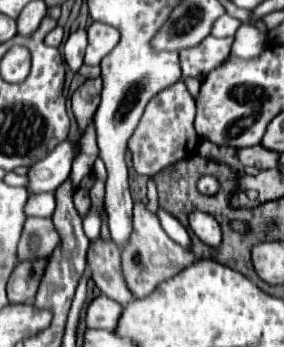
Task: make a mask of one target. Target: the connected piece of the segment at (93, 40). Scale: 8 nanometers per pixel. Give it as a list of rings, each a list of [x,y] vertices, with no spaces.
[[[94,21],[88,27],[88,49],[86,49],[84,63],[100,65],[100,61],[118,45],[118,41],[120,41],[120,33],[114,27]]]

